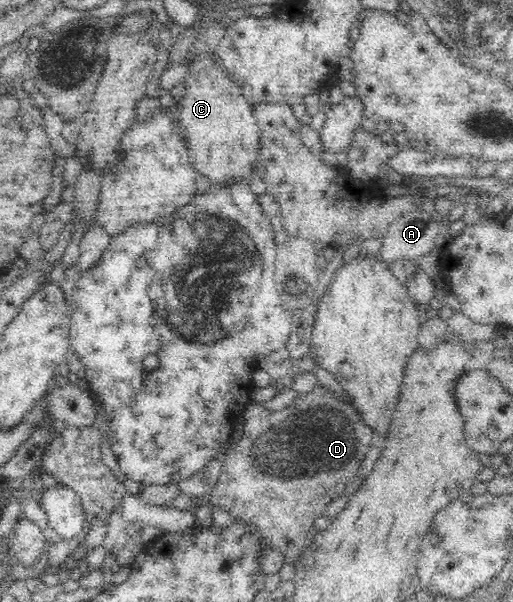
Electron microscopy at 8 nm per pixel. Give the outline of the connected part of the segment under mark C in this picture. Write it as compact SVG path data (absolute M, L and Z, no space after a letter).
M199 54L188 62L185 95L178 100L179 123L188 145L192 166L213 184L229 180L250 181L253 167L258 166L261 133L254 118L253 106L241 88L225 72L217 54Z

